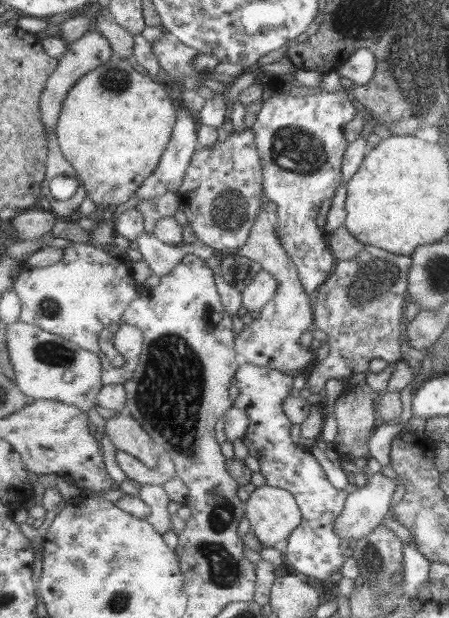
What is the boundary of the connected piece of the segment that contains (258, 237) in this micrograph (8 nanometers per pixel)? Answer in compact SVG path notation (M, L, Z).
M264 195L257 219L250 230L249 238L244 247L235 254L245 256L257 262L262 269L267 270L276 280L275 295L260 310L260 317L254 319L250 325L244 325L242 331L234 339L234 350L240 360L258 366L269 366L284 372L302 371L308 364L316 362L314 354L308 348L302 347L299 340L306 330L312 329L313 297L304 292L294 261L280 246L274 223L266 206L271 200Z

